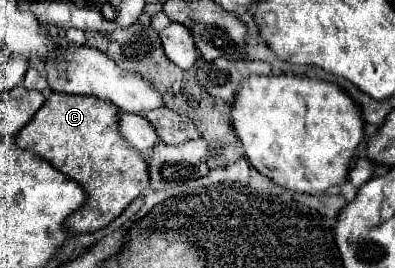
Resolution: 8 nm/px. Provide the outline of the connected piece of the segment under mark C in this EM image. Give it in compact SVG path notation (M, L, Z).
M52 92L44 106L36 112L36 118L32 118L26 130L22 128L16 136L18 146L42 156L62 174L84 186L88 202L66 222L74 234L106 228L126 210L126 206L144 196L150 188L146 160L138 150L126 144L118 130L118 118L120 110L106 100Z

